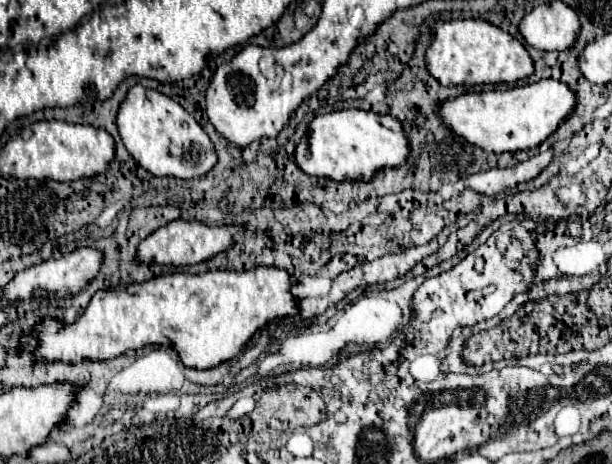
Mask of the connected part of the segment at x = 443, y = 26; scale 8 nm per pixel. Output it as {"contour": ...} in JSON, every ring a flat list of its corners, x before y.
{"contour":[[454,19,436,21,430,27,432,41,426,49,426,69,442,85,482,85,482,83,514,83,534,73,526,47,488,21]]}

